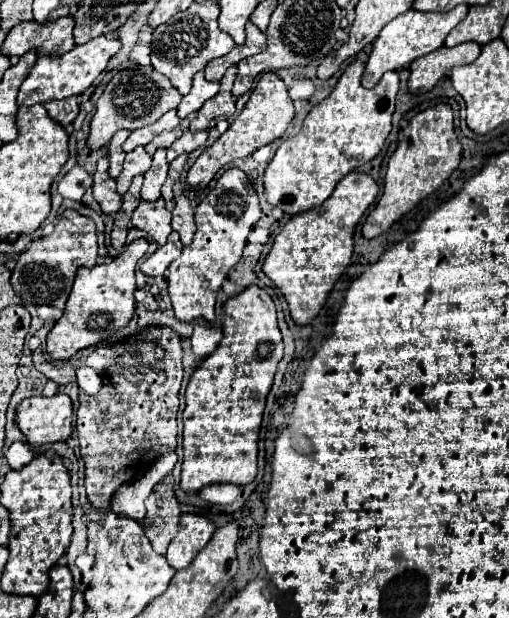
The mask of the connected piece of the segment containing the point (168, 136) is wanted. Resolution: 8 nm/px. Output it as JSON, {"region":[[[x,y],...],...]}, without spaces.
{"region":[[[168,130],[168,132],[162,132],[162,134],[158,134],[150,144],[146,144],[146,152],[152,156],[158,148],[170,148],[172,146],[172,142],[178,138],[178,134],[176,134],[176,130]]]}

